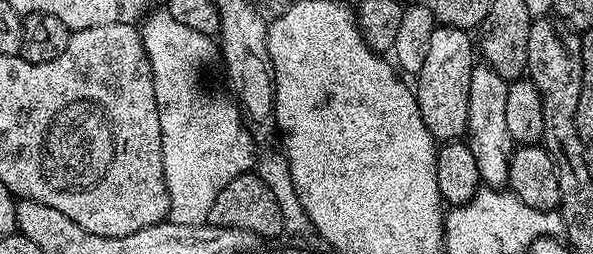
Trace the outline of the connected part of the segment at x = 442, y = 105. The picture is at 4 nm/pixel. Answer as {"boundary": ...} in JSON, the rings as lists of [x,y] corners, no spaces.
{"boundary":[[[442,25],[434,28],[423,67],[415,74],[417,106],[434,142],[464,138],[467,133],[467,99],[471,96],[471,71],[475,64],[475,41],[464,29]]]}

